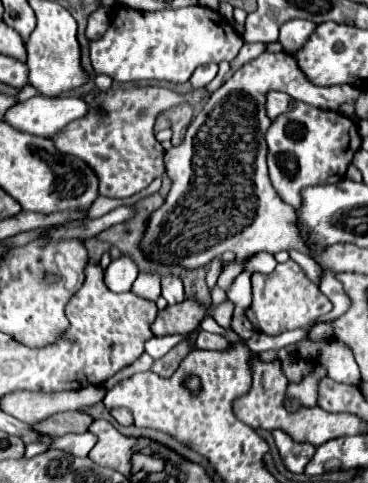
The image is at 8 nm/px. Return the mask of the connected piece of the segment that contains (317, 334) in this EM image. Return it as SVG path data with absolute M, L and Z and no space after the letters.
M326 320L326 322L320 322L314 326L314 330L310 330L308 338L310 340L322 340L322 338L330 338L334 334L334 328L332 328L332 320Z

